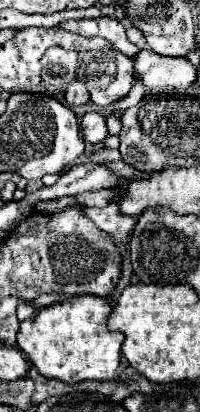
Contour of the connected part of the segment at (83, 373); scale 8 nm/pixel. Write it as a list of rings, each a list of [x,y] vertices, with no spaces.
[[[69,297],[67,301],[43,307],[37,311],[37,315],[21,321],[17,335],[19,349],[47,379],[59,379],[65,383],[79,383],[87,379],[117,379],[121,367],[123,335],[107,331],[109,315],[111,305],[101,297]]]

